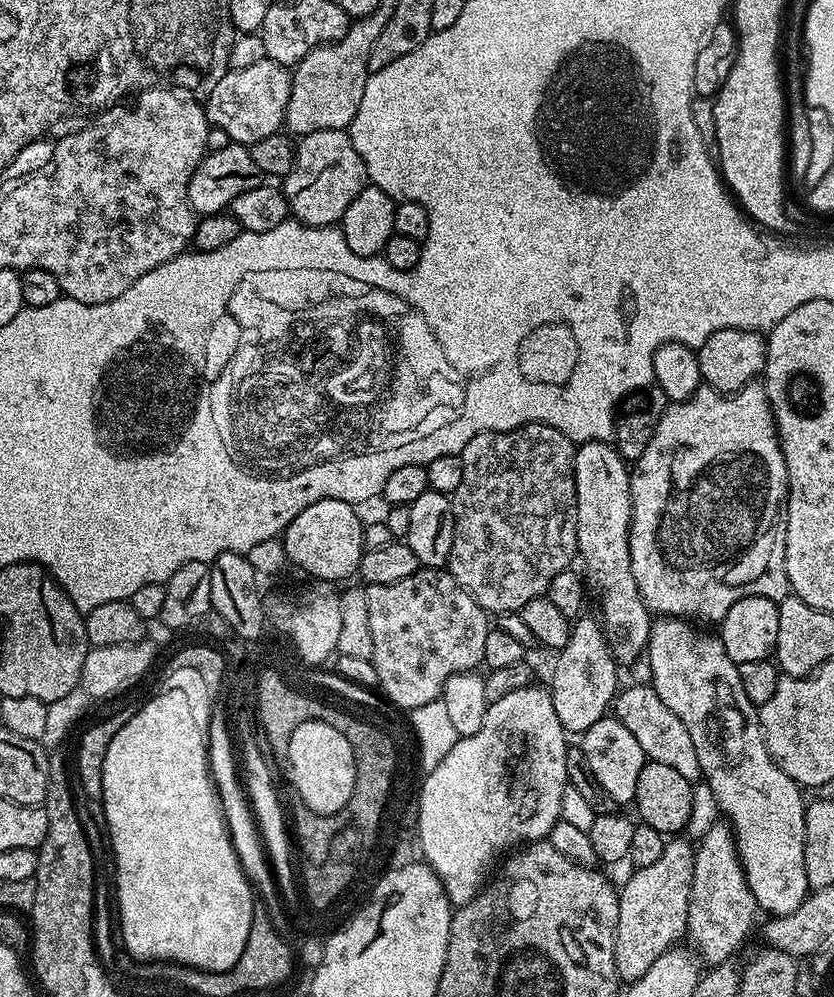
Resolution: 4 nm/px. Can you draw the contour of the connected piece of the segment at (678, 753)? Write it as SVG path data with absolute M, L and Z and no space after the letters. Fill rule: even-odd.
M631 686L619 693L614 701L614 715L617 720L638 738L638 746L642 746L645 757L654 762L662 762L662 766L670 766L678 770L682 778L693 782L701 779L698 766L698 753L694 751L694 742L690 738L690 730L686 730L684 723L658 698L656 691L650 686Z

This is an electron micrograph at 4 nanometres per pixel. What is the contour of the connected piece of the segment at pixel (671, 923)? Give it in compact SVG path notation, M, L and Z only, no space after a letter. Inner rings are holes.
M684 838L669 839L662 850L662 858L658 858L658 862L653 862L651 866L635 869L624 888L622 884L619 889L614 962L621 981L640 979L646 970L650 970L650 966L654 966L658 957L685 939L696 850L687 839L680 839Z

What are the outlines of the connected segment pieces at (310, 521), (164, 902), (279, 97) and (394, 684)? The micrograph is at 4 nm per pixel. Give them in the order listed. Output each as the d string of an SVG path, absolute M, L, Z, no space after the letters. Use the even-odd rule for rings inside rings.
M319 500L314 506L306 506L283 534L284 549L289 565L301 568L305 577L316 582L337 582L347 576L355 577L360 567L360 559L366 551L364 547L365 521L353 505L341 500Z
M161 691L152 701L150 699L145 701L141 709L133 711L125 719L122 730L118 730L118 734L114 734L114 739L110 742L110 750L106 750L106 766L102 766L102 794L104 820L108 823L108 836L112 839L115 907L118 909L118 936L122 941L123 951L136 961L171 962L174 958L178 958L181 962L204 964L205 970L218 970L220 962L233 964L236 961L236 948L244 944L247 892L244 884L249 880L240 868L239 859L228 835L228 825L224 823L224 809L220 806L220 795L216 793L216 785L212 783L205 729L198 726L192 704L186 702L185 697L176 697L175 694L169 695Z
M265 58L245 69L231 69L214 86L214 90L206 97L206 111L209 125L226 130L233 142L245 146L258 142L258 138L270 138L270 134L280 132L285 127L284 115L290 102L290 86L292 72L287 67Z
M422 566L417 572L410 574L410 578L402 578L402 582L369 584L364 588L364 593L366 594L366 606L370 606L370 639L374 642L371 662L378 674L379 691L384 691L384 696L390 703L397 704L398 707L405 708L405 710L426 706L430 702L443 697L446 682L454 674L474 672L484 664L486 634L490 631L490 623L488 624L488 620L490 620L489 613L485 612L482 606L478 606L478 602L474 602L474 598L470 598L470 594L455 580L451 572L444 568L426 568Z

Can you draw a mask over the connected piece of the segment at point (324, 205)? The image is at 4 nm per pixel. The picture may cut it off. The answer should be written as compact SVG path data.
M331 128L330 130L318 130L314 134L306 134L299 137L296 144L296 157L294 166L288 176L283 177L282 191L288 199L289 213L301 224L326 228L339 225L340 220L346 214L346 206L358 198L358 194L369 183L366 174L366 166L352 145L352 137L345 129Z

